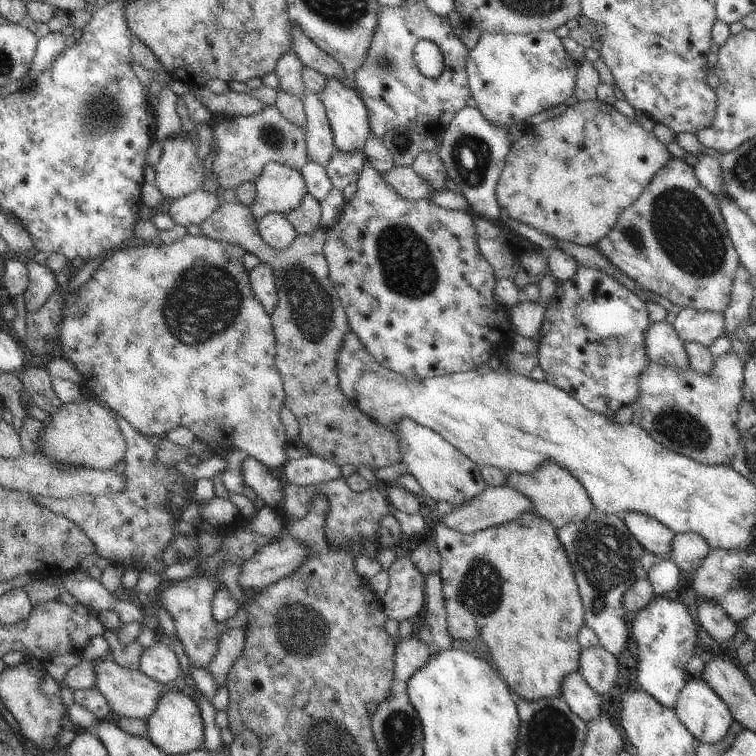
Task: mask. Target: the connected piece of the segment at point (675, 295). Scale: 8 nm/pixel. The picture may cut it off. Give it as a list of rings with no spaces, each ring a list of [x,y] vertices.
[[[671,154],[636,202],[621,212],[613,229],[595,247],[640,288],[656,292],[680,308],[700,312],[723,314],[731,301],[733,282],[741,265],[717,198],[701,185],[691,164]]]

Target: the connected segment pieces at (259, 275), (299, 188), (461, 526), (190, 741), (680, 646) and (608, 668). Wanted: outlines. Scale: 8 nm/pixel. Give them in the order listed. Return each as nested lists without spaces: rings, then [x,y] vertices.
[[[262,262],[250,272],[250,284],[252,284],[252,290],[254,290],[254,297],[258,298],[258,302],[262,302],[264,310],[270,316],[276,310],[279,302],[276,278],[274,278],[272,268],[274,266]]]
[[[275,161],[268,162],[264,166],[260,177],[256,180],[254,190],[255,198],[250,206],[250,210],[256,224],[269,213],[288,215],[302,203],[304,195],[307,193],[302,174],[294,166],[287,166]]]
[[[488,486],[475,499],[472,499],[465,505],[453,508],[452,512],[439,518],[436,524],[442,524],[450,530],[469,535],[470,533],[513,521],[528,511],[534,511],[532,503],[521,492],[506,486]]]
[[[168,689],[158,699],[154,712],[146,720],[147,737],[167,755],[185,755],[203,746],[205,726],[201,710],[188,690]]]
[[[662,595],[654,596],[651,601],[630,618],[631,637],[638,648],[638,682],[642,690],[656,698],[662,706],[672,708],[679,692],[692,679],[686,666],[695,656],[698,644],[698,626],[690,615],[690,610],[674,599]]]
[[[600,643],[583,649],[579,658],[579,673],[584,677],[588,686],[604,698],[618,676],[617,658],[606,650]]]

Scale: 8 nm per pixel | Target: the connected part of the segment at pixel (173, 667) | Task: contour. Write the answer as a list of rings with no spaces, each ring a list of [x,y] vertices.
[[[158,641],[142,653],[138,669],[152,680],[170,686],[182,675],[180,660],[176,653]]]

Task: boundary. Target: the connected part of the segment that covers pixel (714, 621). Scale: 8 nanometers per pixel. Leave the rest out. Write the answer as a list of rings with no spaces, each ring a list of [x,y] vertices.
[[[697,600],[698,622],[708,634],[720,644],[726,646],[739,629],[736,621],[714,601]]]

